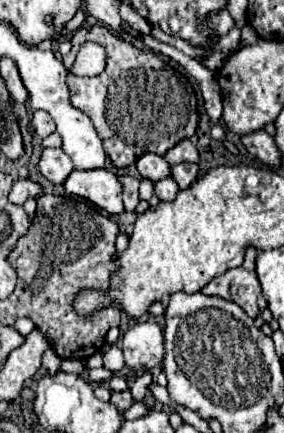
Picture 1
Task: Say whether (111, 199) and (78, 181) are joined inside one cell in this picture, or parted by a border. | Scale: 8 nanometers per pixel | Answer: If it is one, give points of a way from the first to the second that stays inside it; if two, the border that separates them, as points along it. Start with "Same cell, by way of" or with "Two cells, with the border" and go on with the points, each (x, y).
Same cell, by way of (107, 204), (98, 193)

